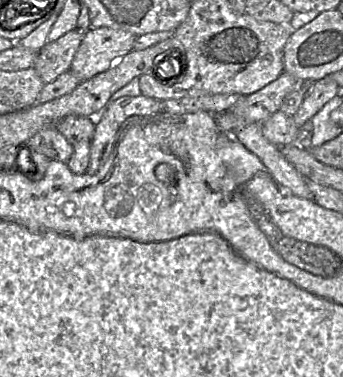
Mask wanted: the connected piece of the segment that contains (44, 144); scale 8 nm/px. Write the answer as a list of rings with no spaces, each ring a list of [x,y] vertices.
[[[45,128],[32,136],[30,148],[51,160],[67,163],[74,147],[56,128]]]

